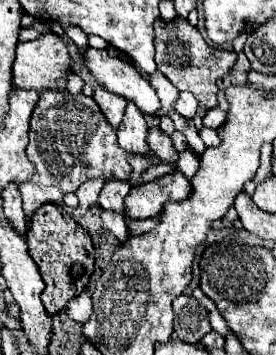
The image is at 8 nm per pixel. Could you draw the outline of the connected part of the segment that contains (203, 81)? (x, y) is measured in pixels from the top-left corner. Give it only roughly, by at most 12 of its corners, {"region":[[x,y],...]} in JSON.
{"region":[[181,16],[155,22],[155,62],[177,90],[217,106],[237,60]]}

